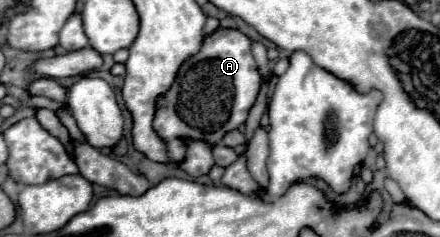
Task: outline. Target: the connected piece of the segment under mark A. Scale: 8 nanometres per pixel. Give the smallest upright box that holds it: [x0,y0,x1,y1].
[153,29,261,167]

